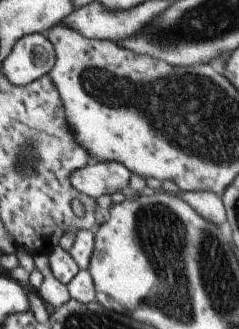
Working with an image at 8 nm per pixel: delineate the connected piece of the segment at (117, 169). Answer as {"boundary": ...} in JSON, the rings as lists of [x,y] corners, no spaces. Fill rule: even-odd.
{"boundary":[[[88,161],[82,168],[70,173],[70,184],[82,195],[97,199],[100,195],[125,192],[130,171],[119,162]]]}

